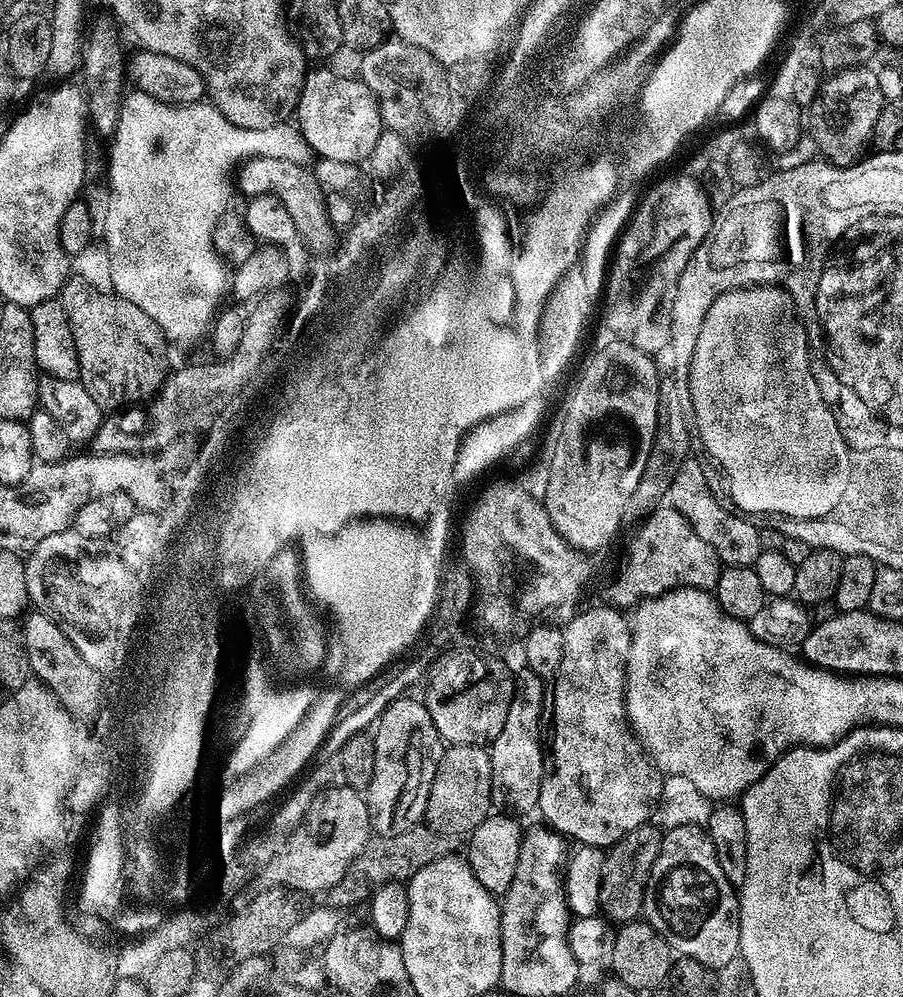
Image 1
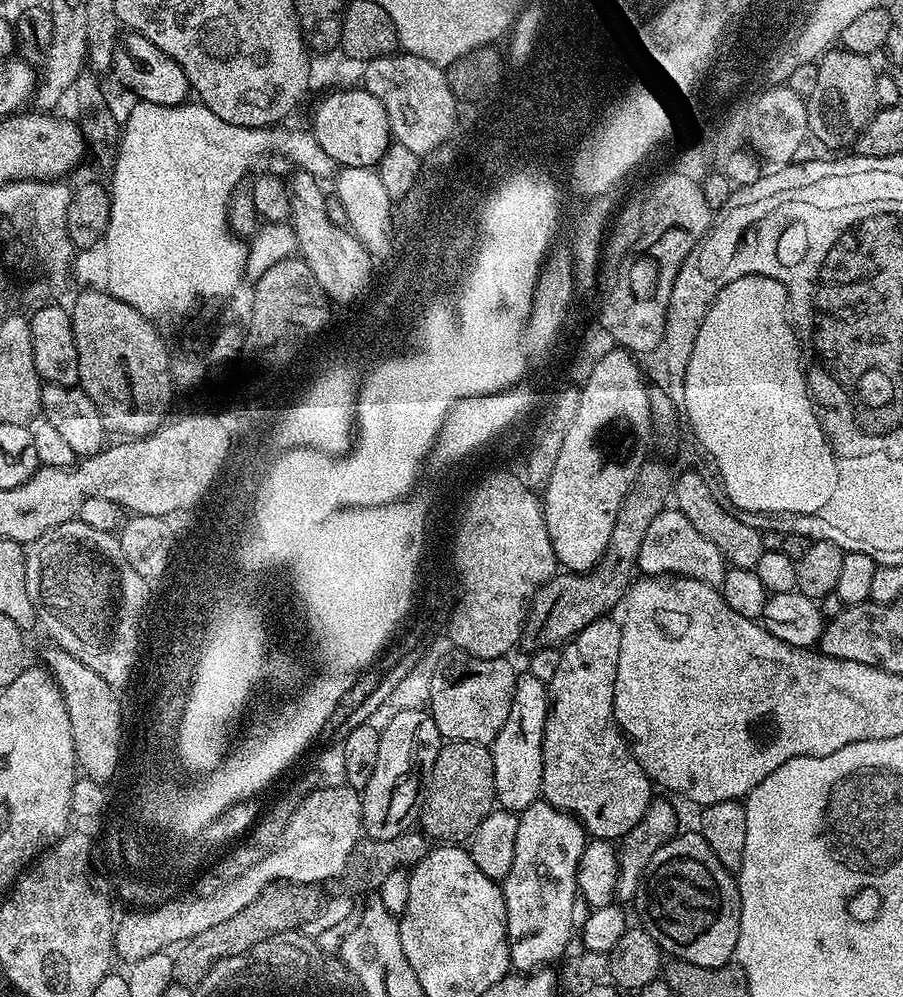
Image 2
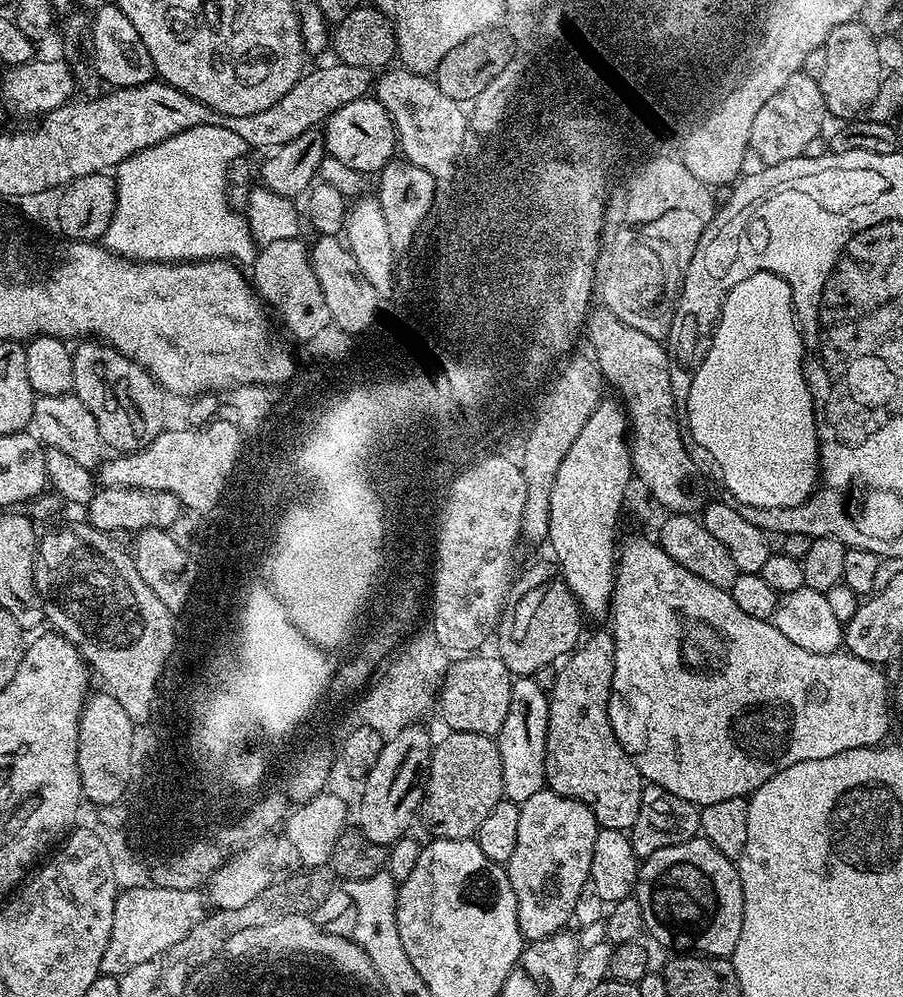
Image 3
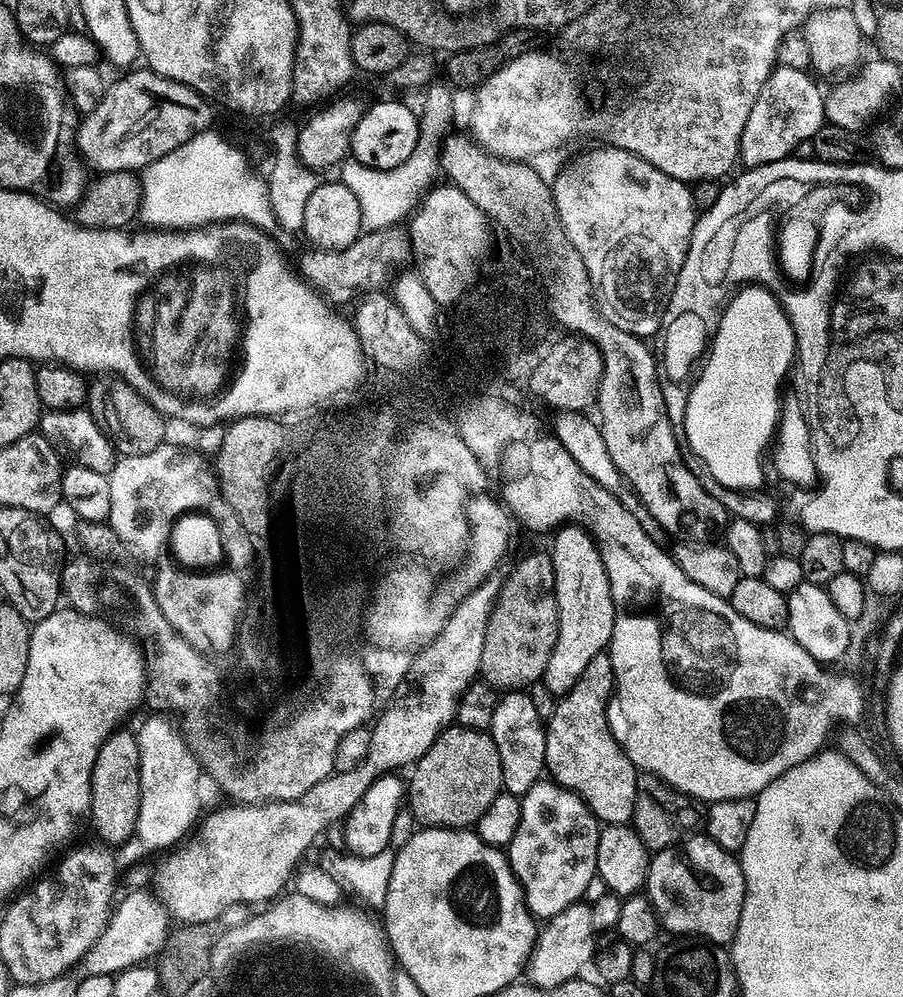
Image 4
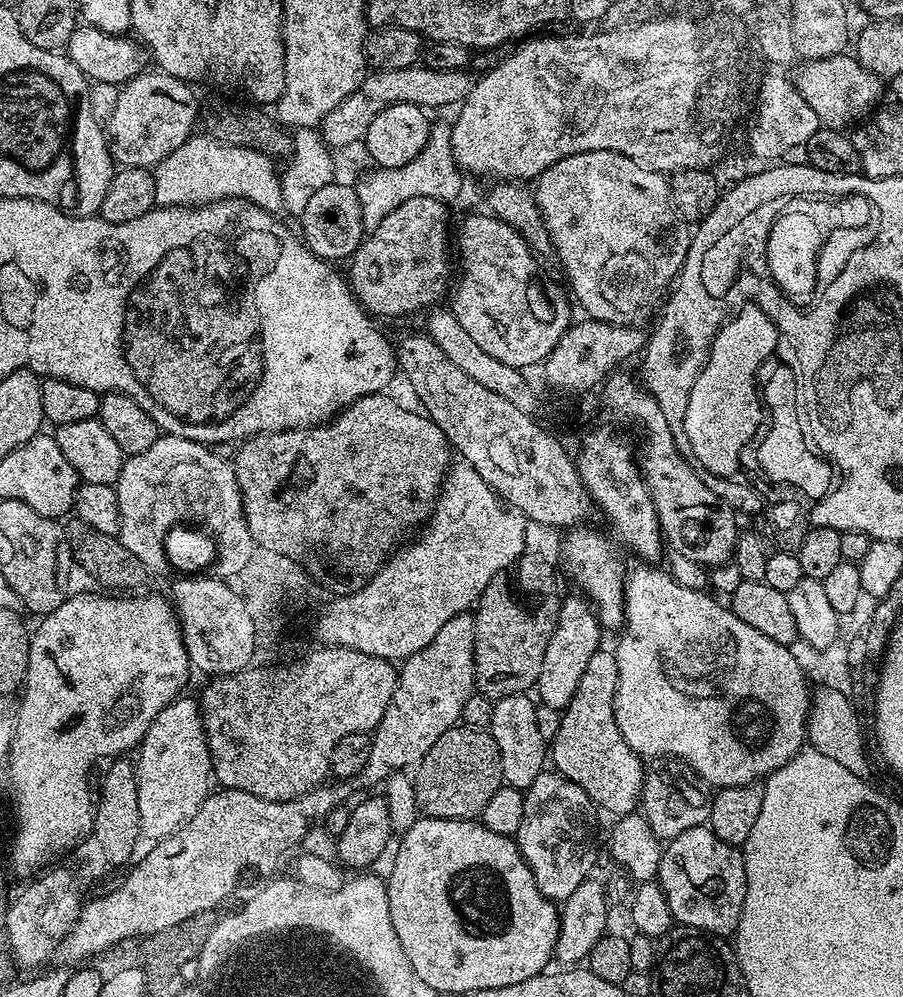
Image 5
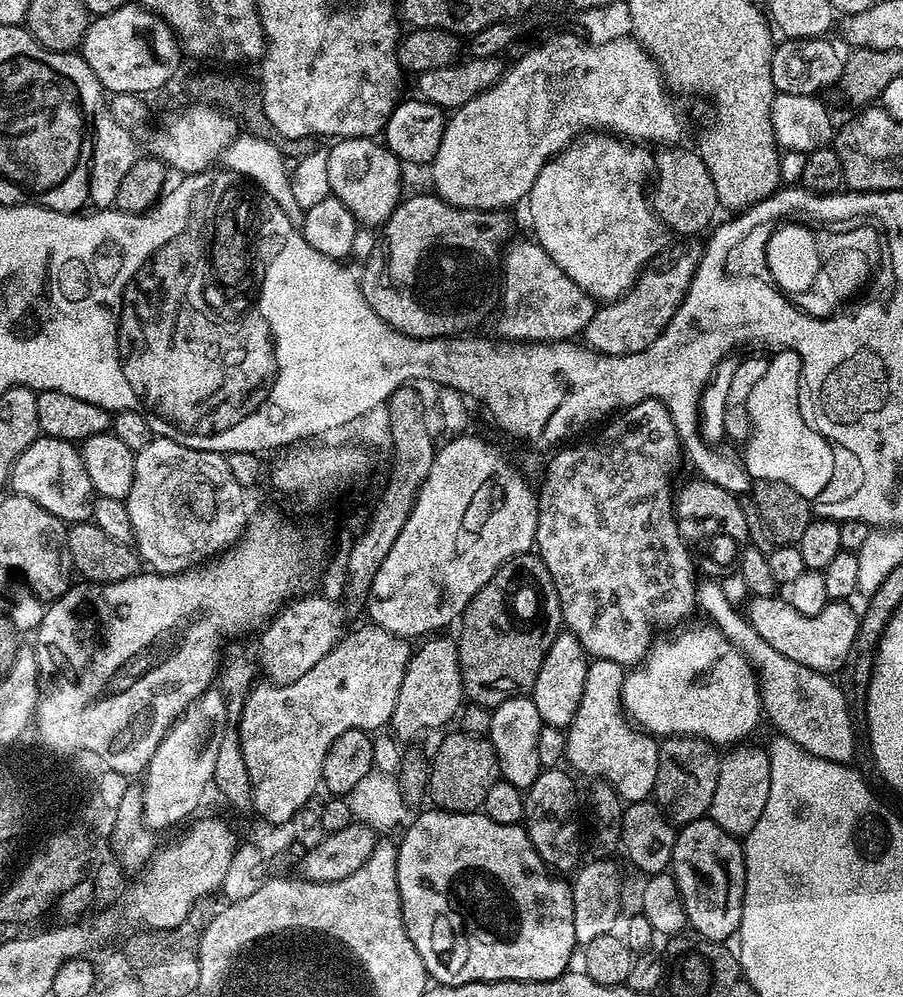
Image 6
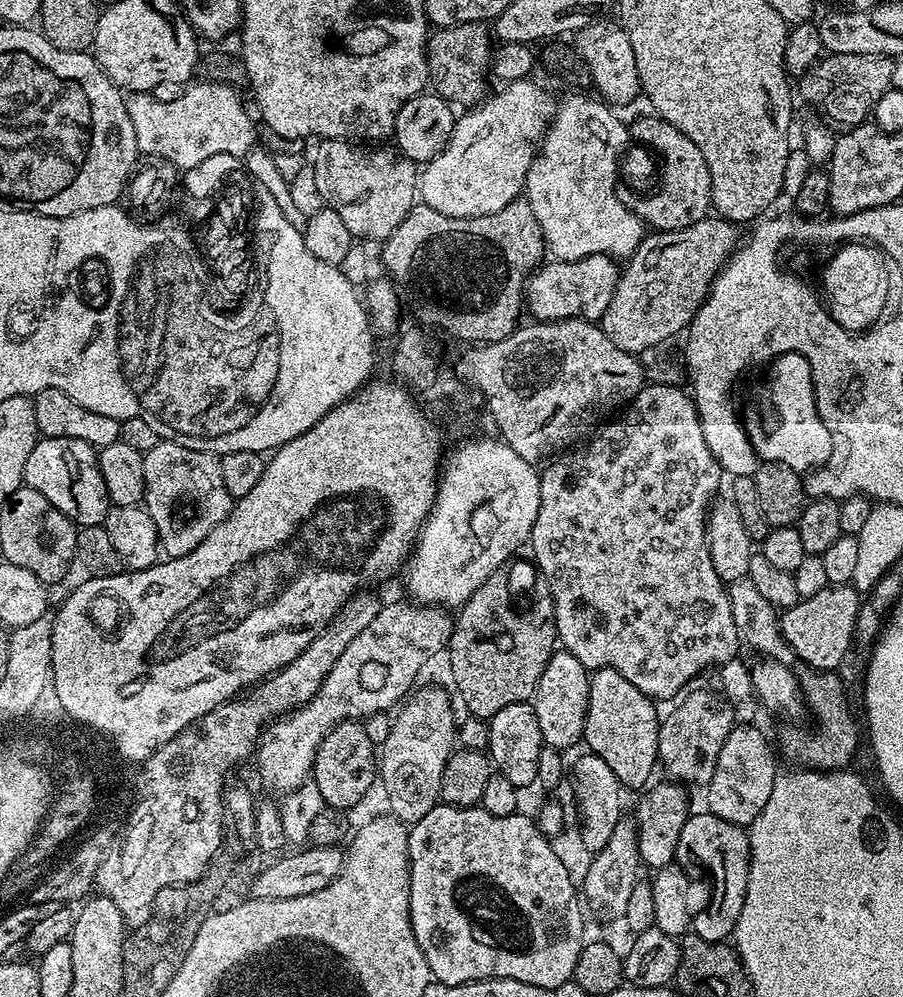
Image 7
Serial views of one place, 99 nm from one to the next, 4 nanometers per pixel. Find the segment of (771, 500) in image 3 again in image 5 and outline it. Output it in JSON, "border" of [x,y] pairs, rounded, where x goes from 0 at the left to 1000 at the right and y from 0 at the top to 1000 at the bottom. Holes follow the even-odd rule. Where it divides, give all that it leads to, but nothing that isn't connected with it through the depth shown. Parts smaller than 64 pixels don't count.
{"border":[[[836,307],[818,310],[797,327],[788,341],[780,367],[764,391],[756,428],[760,439],[764,439],[766,457],[773,459],[773,463],[782,467],[786,475],[814,478],[819,469],[819,456],[823,455],[824,448],[833,440],[832,445],[838,440],[844,429],[844,397],[839,392],[837,376],[841,375],[842,368],[854,359],[859,344],[865,344],[865,341],[859,324],[843,309]]]}

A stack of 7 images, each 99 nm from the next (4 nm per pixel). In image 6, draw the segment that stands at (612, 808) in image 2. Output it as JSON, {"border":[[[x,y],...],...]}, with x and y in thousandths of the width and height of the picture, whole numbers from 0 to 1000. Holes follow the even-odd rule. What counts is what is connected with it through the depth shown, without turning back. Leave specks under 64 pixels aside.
{"border":[[[657,661],[649,672],[649,688],[645,688],[645,704],[640,716],[627,731],[628,765],[633,765],[647,778],[668,783],[682,791],[687,801],[695,806],[717,802],[726,793],[731,747],[728,739],[704,729],[695,721],[689,704],[692,667],[674,662]]]}

